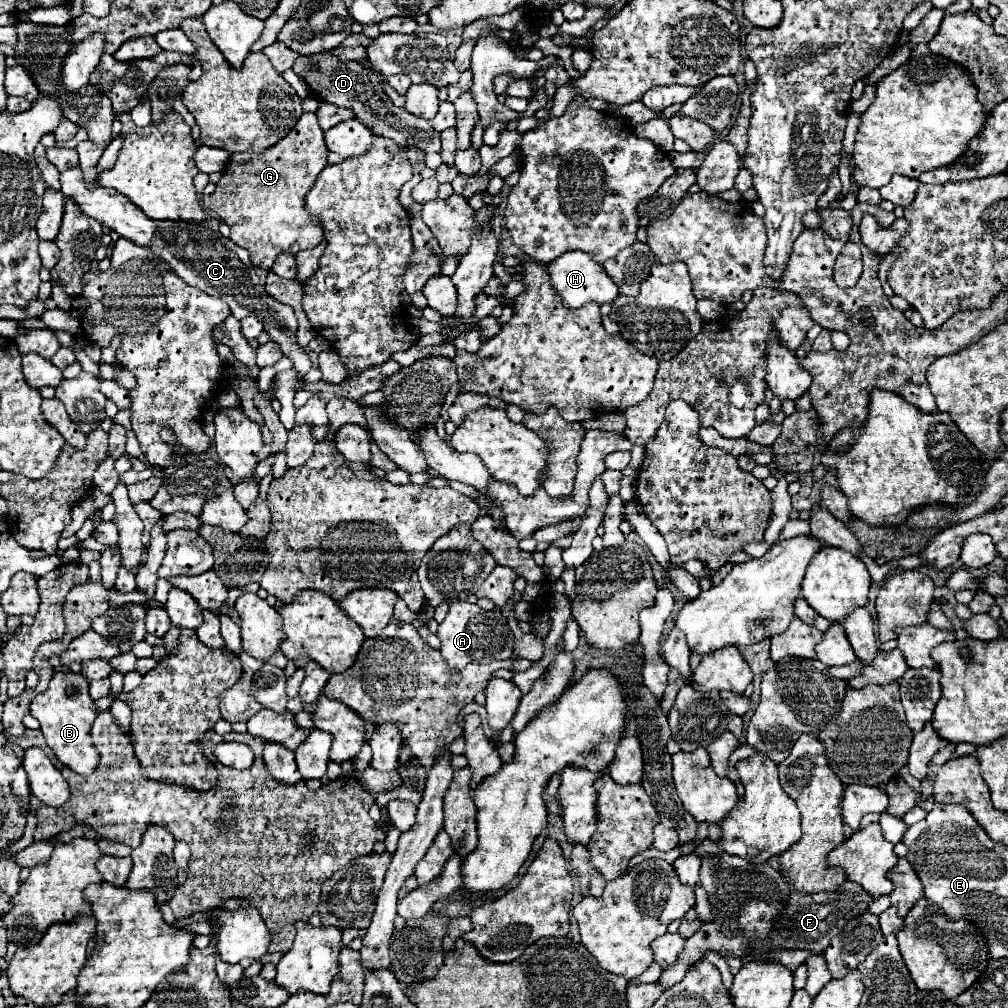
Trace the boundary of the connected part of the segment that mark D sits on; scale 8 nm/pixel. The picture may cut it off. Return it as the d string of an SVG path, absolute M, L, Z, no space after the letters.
M326 54L320 56L312 56L316 58L316 70L310 68L310 58L308 56L300 56L294 64L294 72L312 88L316 90L316 94L326 102L326 104L334 104L334 106L342 106L342 108L352 108L356 112L356 118L368 126L368 130L372 130L372 134L376 136L388 136L390 140L394 140L400 148L418 148L422 152L440 152L440 134L430 126L430 122L414 118L412 114L408 114L404 108L396 108L392 104L392 100L384 94L382 90L382 82L378 80L378 76L372 70L364 70L362 64L358 62L340 62L334 60Z

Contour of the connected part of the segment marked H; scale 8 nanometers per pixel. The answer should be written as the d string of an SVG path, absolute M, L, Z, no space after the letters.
M580 250L556 258L552 264L548 264L548 274L550 274L552 288L560 294L564 306L568 308L582 308L588 302L598 302L598 304L614 302L614 298L618 296L618 288L612 282L612 278L604 272L602 264L592 262L592 258Z

